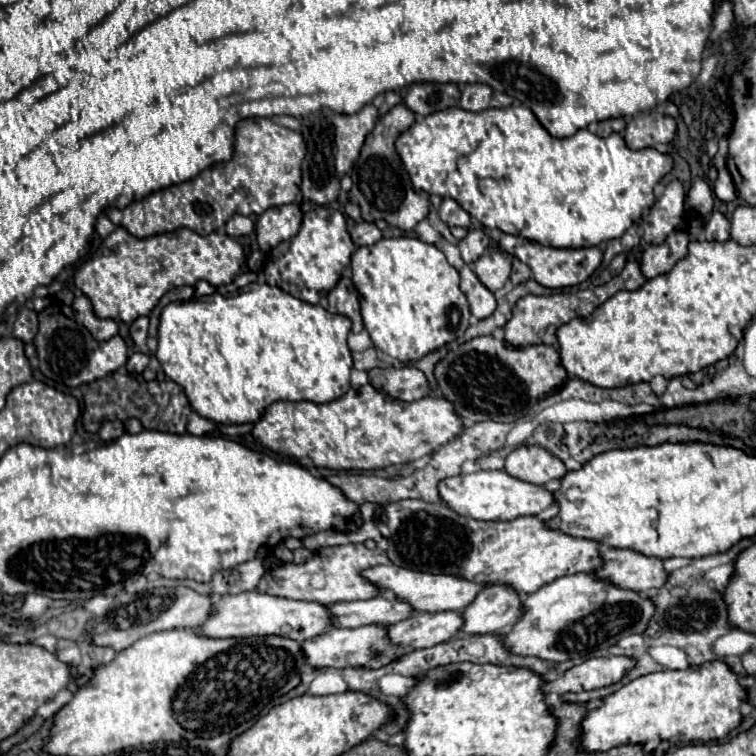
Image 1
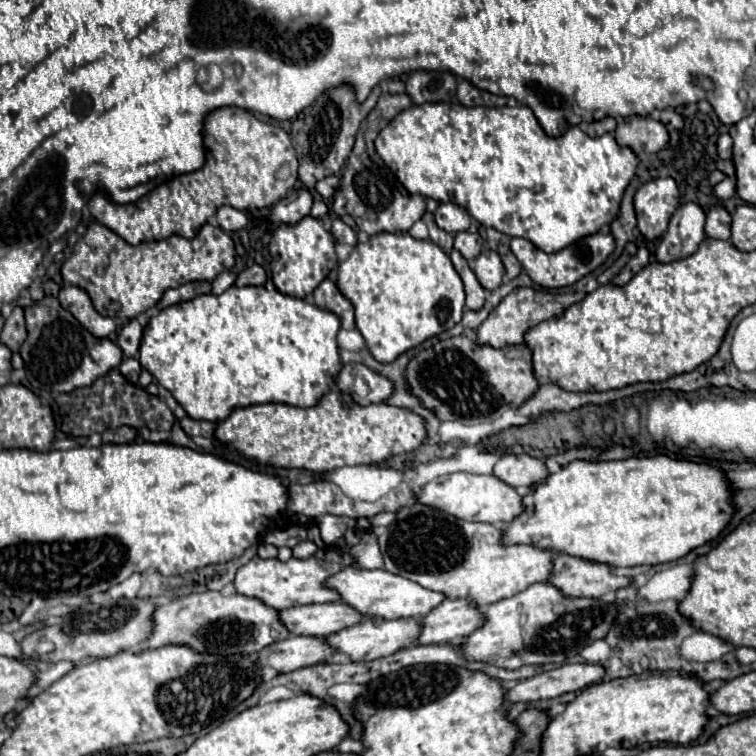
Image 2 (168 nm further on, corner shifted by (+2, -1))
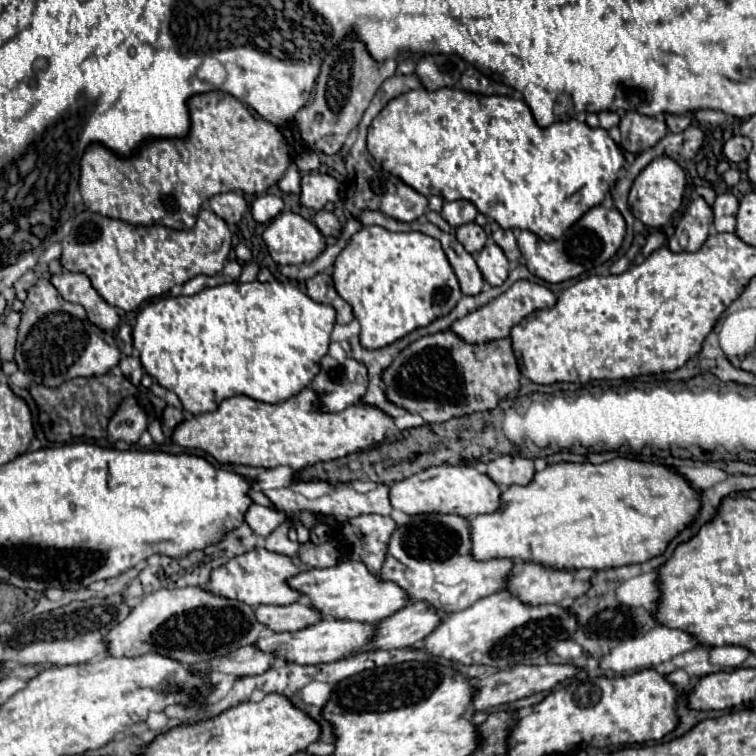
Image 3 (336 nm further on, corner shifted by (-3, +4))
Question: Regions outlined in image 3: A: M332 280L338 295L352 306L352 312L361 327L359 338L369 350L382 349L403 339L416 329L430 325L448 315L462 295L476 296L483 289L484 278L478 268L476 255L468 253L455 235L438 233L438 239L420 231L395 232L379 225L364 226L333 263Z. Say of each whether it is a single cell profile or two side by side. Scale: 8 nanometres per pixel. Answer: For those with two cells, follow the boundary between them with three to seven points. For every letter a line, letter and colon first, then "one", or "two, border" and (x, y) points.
A: two, border (438, 238), (453, 269), (462, 294)

